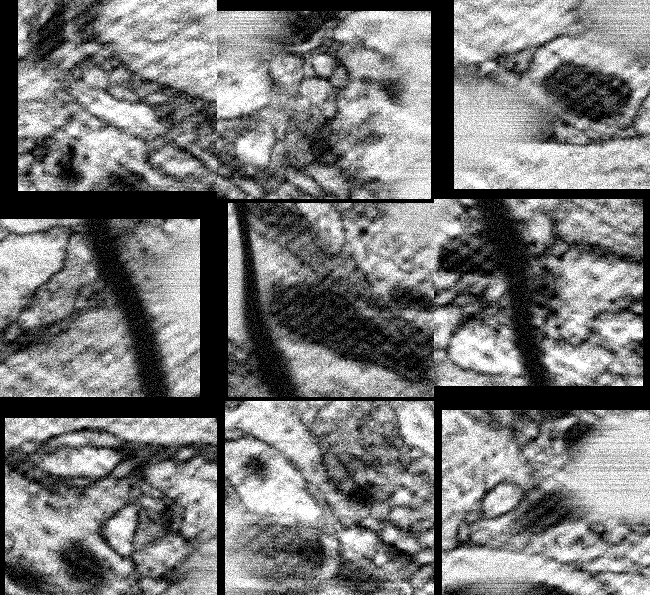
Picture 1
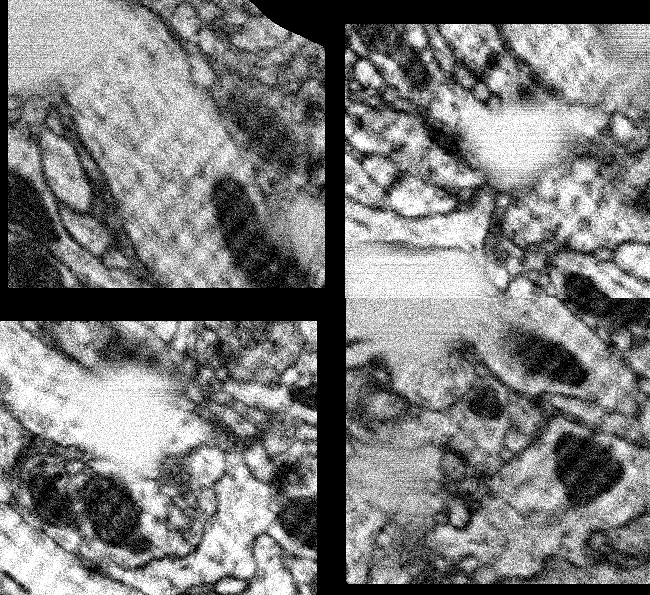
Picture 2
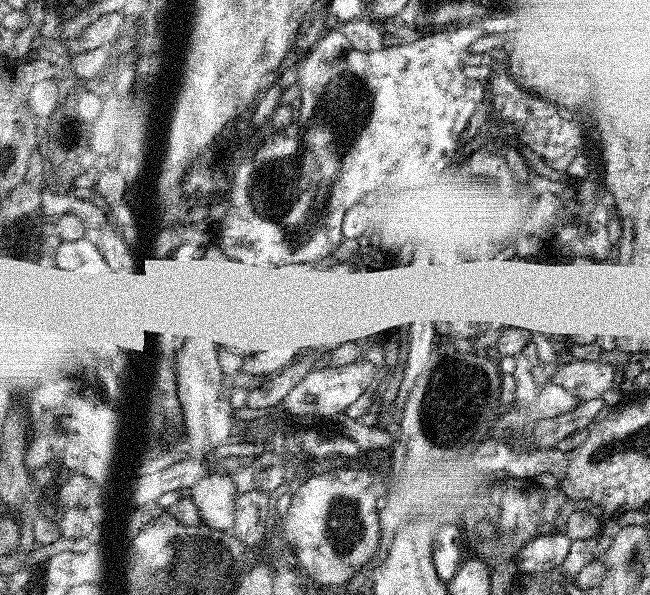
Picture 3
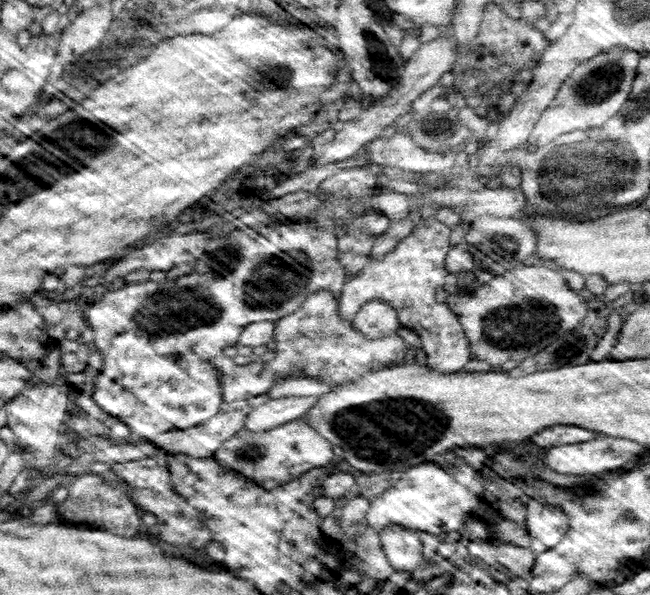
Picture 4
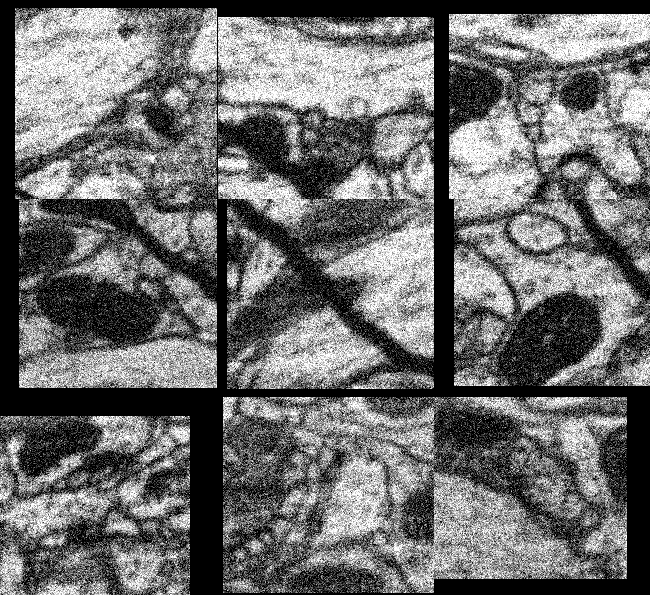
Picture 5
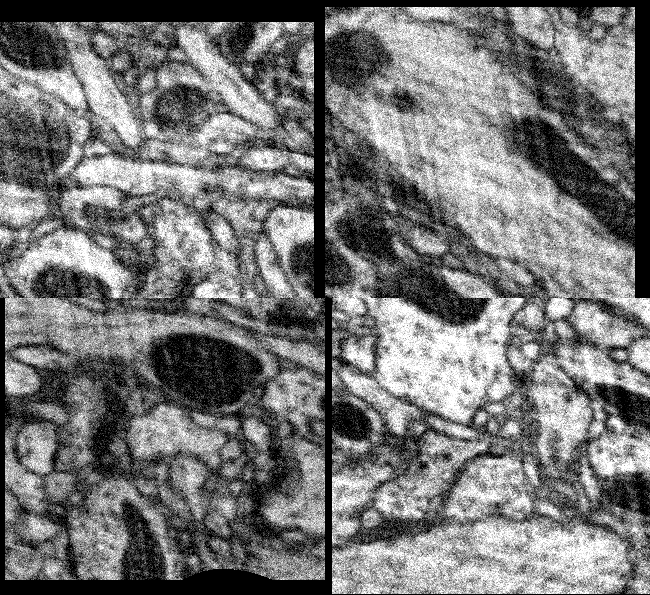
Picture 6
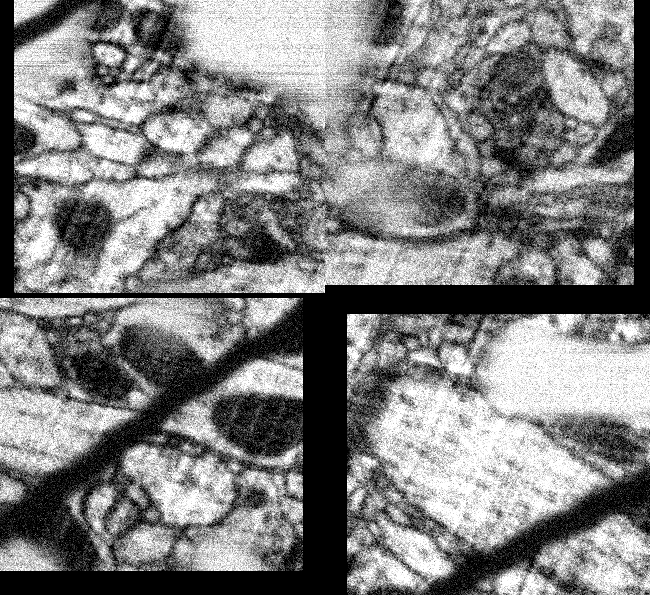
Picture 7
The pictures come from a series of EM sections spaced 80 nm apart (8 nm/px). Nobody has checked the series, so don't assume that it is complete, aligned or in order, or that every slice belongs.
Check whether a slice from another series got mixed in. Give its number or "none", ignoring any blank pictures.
none

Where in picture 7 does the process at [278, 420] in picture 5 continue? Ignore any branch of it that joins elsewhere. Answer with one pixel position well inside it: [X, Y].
[514, 36]

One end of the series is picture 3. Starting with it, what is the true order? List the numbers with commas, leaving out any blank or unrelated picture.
3, 6, 4, 1, 7, 2, 5

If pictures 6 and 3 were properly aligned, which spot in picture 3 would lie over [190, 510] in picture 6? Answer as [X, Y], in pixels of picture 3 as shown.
[600, 400]

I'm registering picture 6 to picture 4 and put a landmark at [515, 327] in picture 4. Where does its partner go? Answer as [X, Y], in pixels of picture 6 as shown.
[77, 291]

